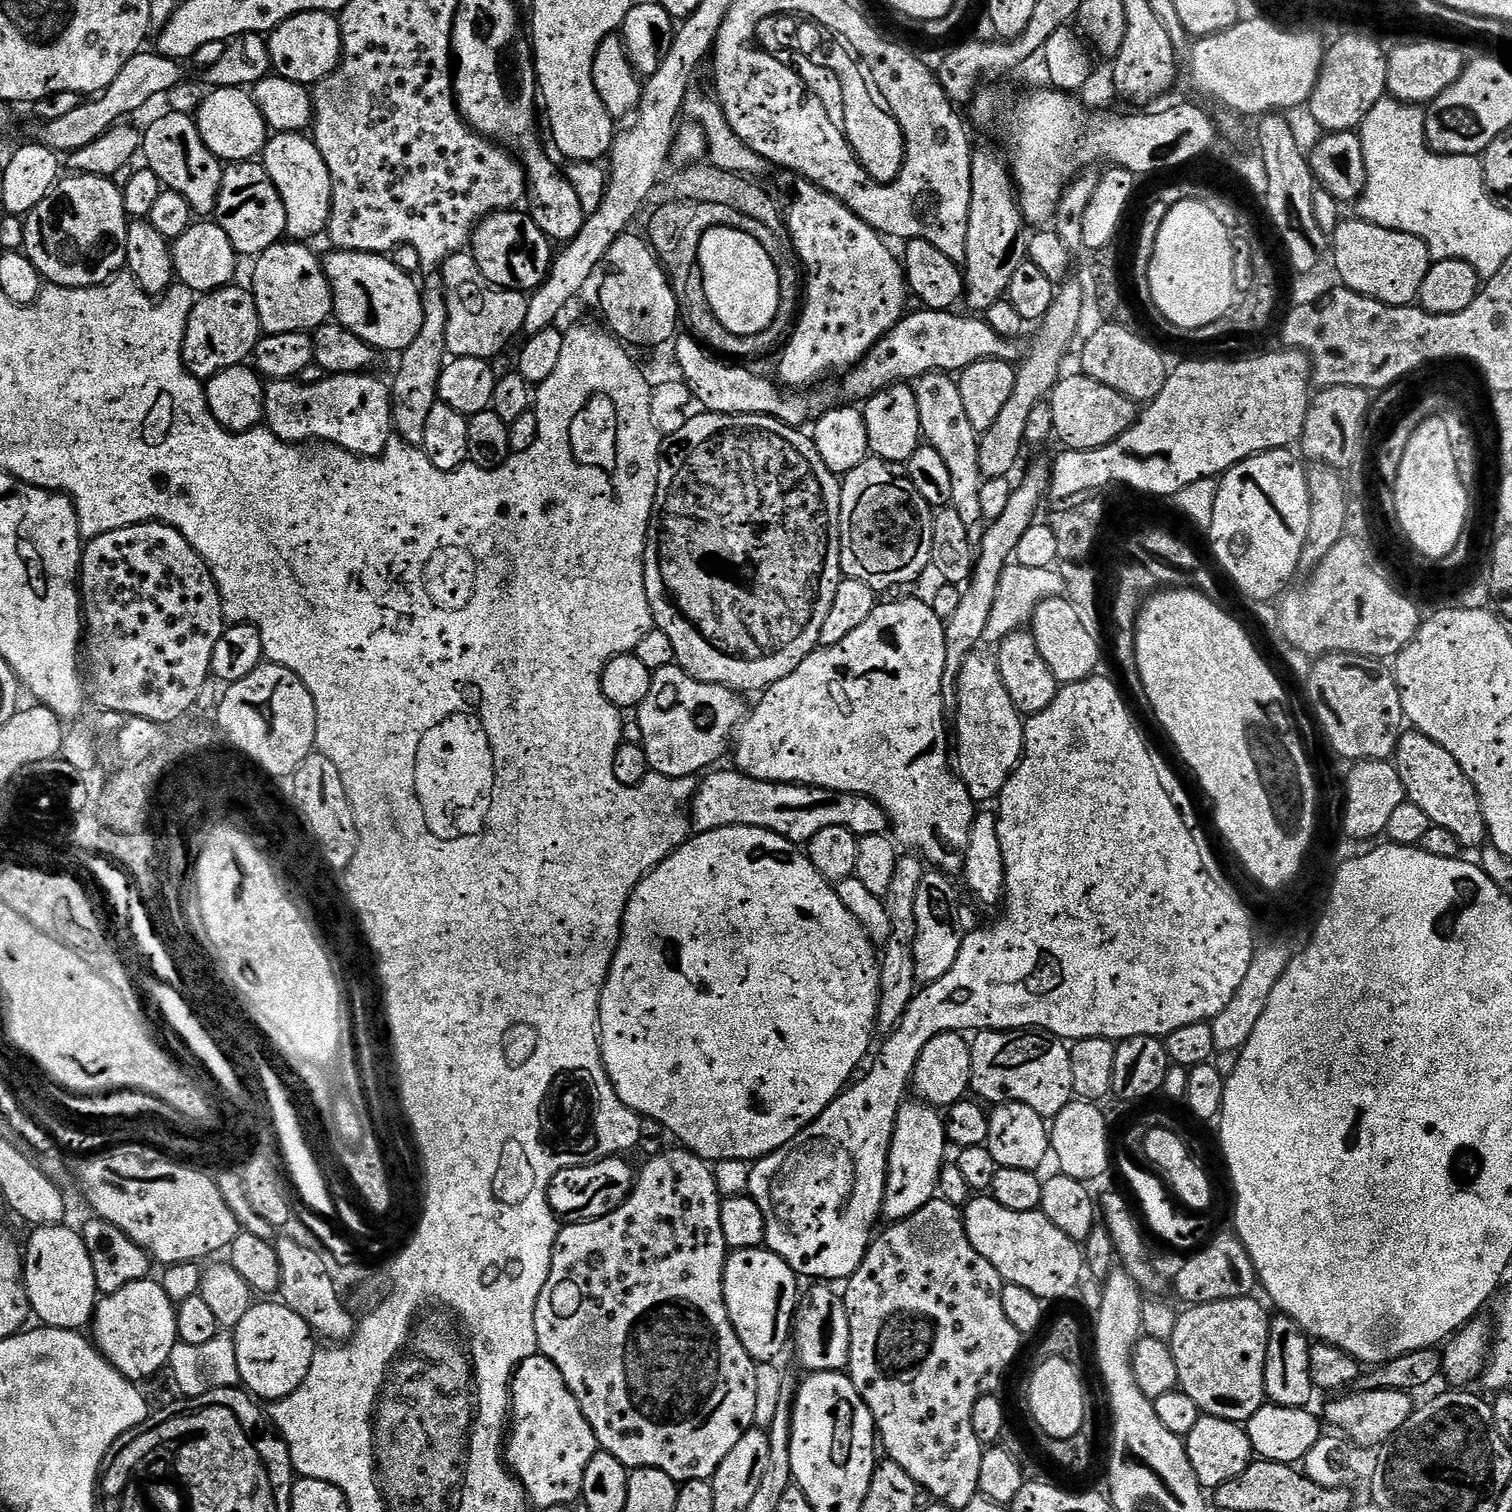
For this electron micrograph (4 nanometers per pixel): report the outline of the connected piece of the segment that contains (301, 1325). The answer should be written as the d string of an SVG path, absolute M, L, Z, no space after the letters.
M272 1302L253 1303L234 1330L240 1384L253 1397L264 1402L281 1400L294 1394L294 1390L302 1386L306 1374L310 1374L312 1359L318 1350L317 1337L302 1317L294 1314L294 1310L287 1308L283 1302L268 1303Z

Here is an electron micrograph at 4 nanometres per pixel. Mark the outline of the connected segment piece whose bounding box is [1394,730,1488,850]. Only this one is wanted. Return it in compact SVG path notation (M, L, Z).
M1408 730L1400 738L1394 762L1404 782L1407 799L1417 804L1435 827L1450 830L1450 834L1458 838L1461 849L1480 850L1485 847L1488 827L1484 825L1484 815L1476 787L1452 754L1428 735Z

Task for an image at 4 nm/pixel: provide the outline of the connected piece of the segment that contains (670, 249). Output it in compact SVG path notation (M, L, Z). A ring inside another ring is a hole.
M670 202L668 205L657 207L648 222L646 239L656 251L656 256L664 265L668 273L668 281L677 293L684 291L689 285L689 277L694 276L694 266L700 264L700 247L702 238L710 228L728 227L742 230L762 245L771 257L784 248L784 255L795 256L795 248L791 239L782 232L776 232L765 226L762 222L742 214L725 204L702 202Z

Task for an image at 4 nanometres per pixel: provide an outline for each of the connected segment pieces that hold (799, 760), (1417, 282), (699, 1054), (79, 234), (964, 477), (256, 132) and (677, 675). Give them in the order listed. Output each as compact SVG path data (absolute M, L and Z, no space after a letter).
M896 600L893 604L884 604L884 602L877 603L876 609L870 614L870 618L866 618L866 622L862 622L862 626L858 626L858 630L854 630L846 638L842 638L842 642L838 642L829 648L820 646L816 651L811 652L802 663L798 666L798 670L794 670L794 674L786 674L786 678L782 678L778 682L774 682L767 690L759 697L760 705L756 709L751 709L747 718L739 725L738 735L734 740L734 752L736 748L736 764L735 767L743 772L745 776L754 778L755 780L765 780L766 782L774 782L775 784L803 784L814 788L829 788L835 792L853 792L854 794L862 794L868 796L874 802L878 802L878 806L882 806L888 814L888 823L890 825L891 835L894 837L897 845L901 849L911 850L913 853L919 854L925 861L931 862L933 860L937 869L943 870L948 874L959 873L964 866L964 854L968 850L968 843L970 842L970 832L972 830L972 823L976 821L978 815L978 804L972 800L971 794L968 793L968 787L961 780L961 777L954 771L953 765L948 765L948 732L950 736L950 728L944 725L944 707L946 701L944 699L944 671L946 670L946 634L944 629L946 627L945 621L941 620L937 612L932 609L931 603L920 600Z
M1359 218L1341 219L1337 232L1330 237L1330 252L1336 259L1339 283L1357 292L1393 306L1408 306L1420 295L1420 287L1430 267L1430 253L1417 236L1398 230L1367 224Z
M726 826L709 832L696 832L681 848L674 850L674 854L667 856L653 872L649 872L628 900L624 925L620 931L620 944L616 947L614 962L608 971L608 979L604 982L604 993L600 999L600 1057L604 1059L604 1069L618 1098L622 1098L622 1102L630 1106L630 1110L634 1110L641 1118L648 1119L649 1116L650 1119L657 1120L666 1131L673 1132L680 1139L677 1141L688 1151L695 1152L696 1155L709 1162L721 1160L755 1162L789 1144L803 1128L811 1126L831 1106L832 1101L849 1087L850 1081L857 1075L856 1067L863 1062L864 1055L872 1044L872 1031L874 1033L877 1031L881 991L882 964L878 959L877 945L873 944L872 939L866 934L862 922L858 922L858 918L854 918L854 914L846 910L846 906L842 904L842 898L838 898L835 887L825 876L818 874L814 862L810 862L807 851L803 847L791 844L789 840L782 838L782 834L774 834L758 826Z
M65 175L57 181L48 196L27 214L22 251L49 285L58 288L96 288L99 284L108 283L127 265L126 234L130 217L124 208L121 185L116 183L115 179L106 176Z
M931 372L915 381L914 387L918 398L918 418L923 439L927 447L942 454L950 470L952 487L950 506L958 510L966 530L970 530L973 545L979 546L986 531L986 521L978 494L982 494L986 477L980 469L980 436L974 430L974 426L970 426L970 418L966 415L966 406L962 402L960 385L947 372Z
M212 88L194 113L202 142L221 162L252 162L263 153L270 139L268 123L262 118L251 91L244 88Z
M677 663L662 666L662 670L654 672L650 682L650 694L646 694L646 698L635 713L636 720L640 723L641 738L639 737L639 739L642 741L648 759L649 769L657 777L670 776L673 778L695 777L696 772L703 773L705 770L711 769L715 765L712 764L715 760L723 758L727 748L729 751L730 737L737 725L745 719L746 708L744 710L744 704L740 700L743 700L741 693L726 686L696 680Z

